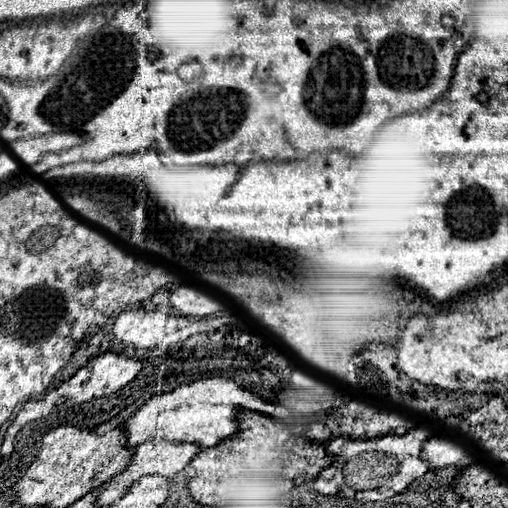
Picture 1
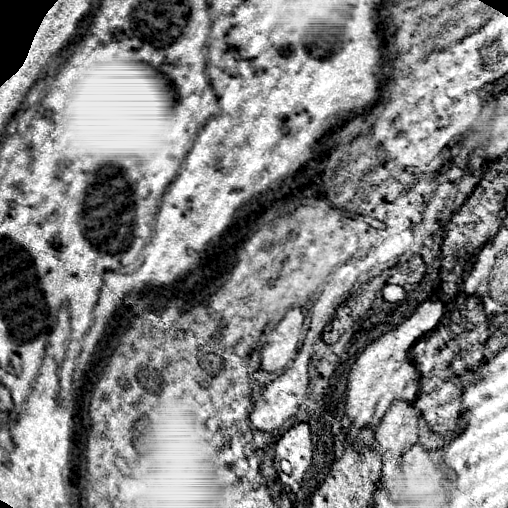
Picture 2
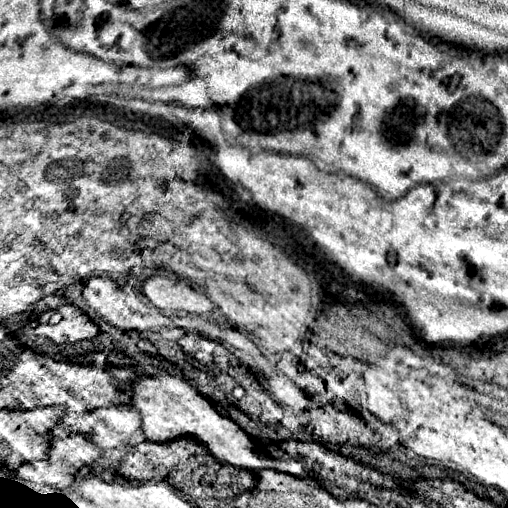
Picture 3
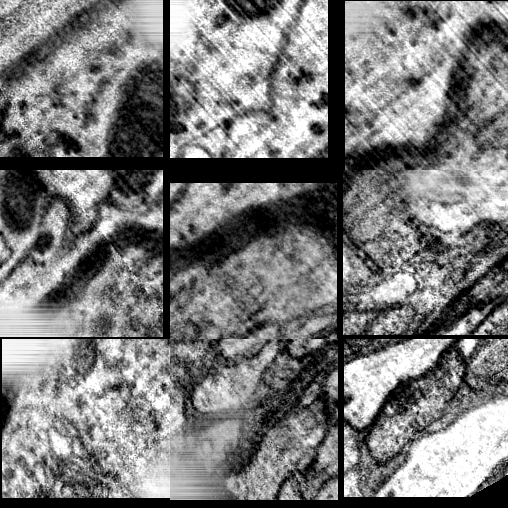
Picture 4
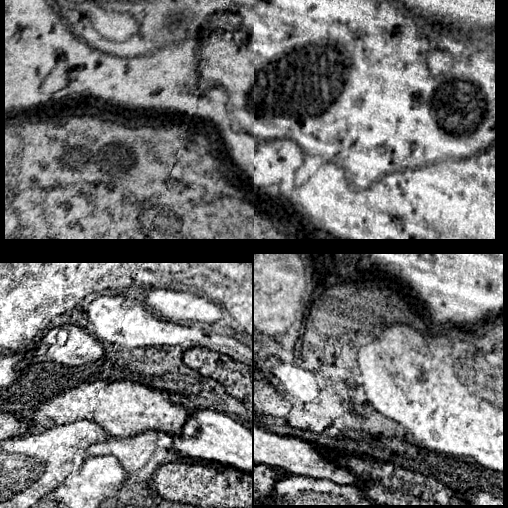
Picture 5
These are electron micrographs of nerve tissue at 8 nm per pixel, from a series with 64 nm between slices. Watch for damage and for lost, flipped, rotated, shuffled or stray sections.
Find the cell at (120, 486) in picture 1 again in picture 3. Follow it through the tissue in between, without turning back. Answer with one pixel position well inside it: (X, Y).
(115, 428)

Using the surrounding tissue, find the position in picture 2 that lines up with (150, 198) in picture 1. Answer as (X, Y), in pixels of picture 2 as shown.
(147, 303)

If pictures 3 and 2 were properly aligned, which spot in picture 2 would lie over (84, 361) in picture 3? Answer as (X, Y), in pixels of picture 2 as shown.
(334, 438)

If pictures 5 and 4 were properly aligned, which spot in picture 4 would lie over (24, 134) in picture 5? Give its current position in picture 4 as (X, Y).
(37, 378)

